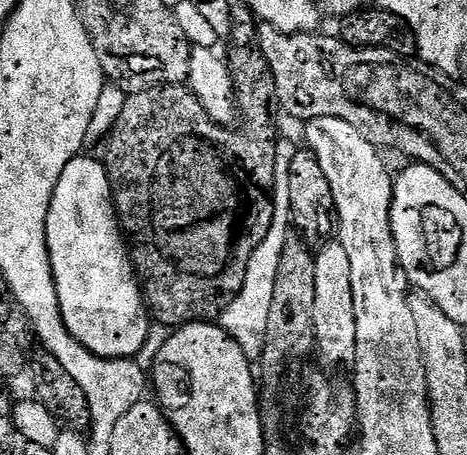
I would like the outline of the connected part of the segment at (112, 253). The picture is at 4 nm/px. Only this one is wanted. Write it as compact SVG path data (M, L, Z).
M76 156L53 190L45 222L46 249L66 330L103 359L130 359L149 340L151 317L117 223L109 175L100 159Z

